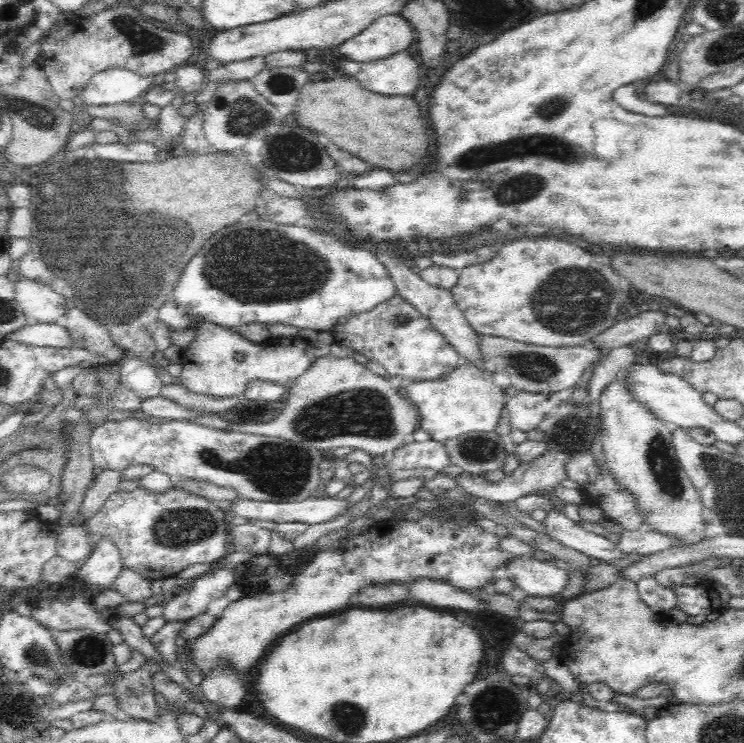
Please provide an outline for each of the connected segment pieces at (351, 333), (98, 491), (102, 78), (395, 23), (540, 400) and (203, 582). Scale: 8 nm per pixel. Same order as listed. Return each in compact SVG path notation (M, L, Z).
M400 296L378 304L378 307L351 315L344 324L335 324L330 332L336 342L352 348L368 360L381 364L388 376L406 376L410 382L434 380L452 370L459 363L459 356L429 321L421 316L406 300Z
M103 470L95 476L92 486L83 498L81 510L78 514L83 522L80 526L86 526L87 522L100 512L110 495L118 491L120 481L120 472L114 470Z
M113 69L99 72L92 82L84 88L73 101L75 109L80 104L116 104L132 102L142 98L144 92L153 85L154 78L143 78L134 72L124 69Z
M387 14L343 42L334 53L350 61L372 62L400 51L413 51L416 38L415 29L401 14Z
M573 388L557 393L518 393L507 398L505 408L508 410L508 422L512 429L520 432L537 429L542 420L560 404L560 400L568 400Z
M220 568L204 573L192 581L188 590L176 593L166 605L162 605L165 622L184 622L206 613L208 604L226 594L235 582L233 570Z

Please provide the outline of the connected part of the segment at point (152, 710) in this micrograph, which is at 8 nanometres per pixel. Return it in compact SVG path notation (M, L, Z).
M147 660L139 669L118 679L115 697L121 714L132 719L157 721L161 715L161 703L150 681L150 674L158 672L162 664Z

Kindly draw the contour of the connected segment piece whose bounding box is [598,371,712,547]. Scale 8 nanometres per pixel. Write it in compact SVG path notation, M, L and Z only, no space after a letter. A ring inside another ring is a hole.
M624 371L618 372L616 380L603 390L598 405L602 412L602 434L599 441L605 456L606 470L612 479L616 479L620 491L626 491L634 497L636 511L642 515L642 527L674 537L676 547L691 547L712 539L707 535L708 519L702 517L705 508L700 495L676 458L671 430L630 395L628 383L624 381Z

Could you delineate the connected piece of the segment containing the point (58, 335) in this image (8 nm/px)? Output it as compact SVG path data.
M62 323L24 324L15 332L5 335L4 340L27 346L75 348L75 344Z

